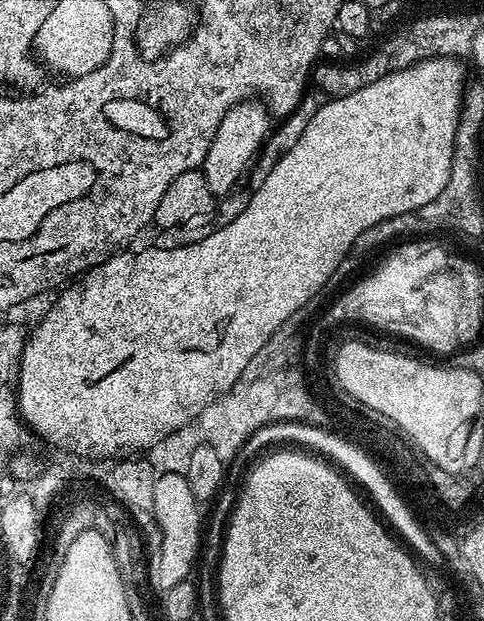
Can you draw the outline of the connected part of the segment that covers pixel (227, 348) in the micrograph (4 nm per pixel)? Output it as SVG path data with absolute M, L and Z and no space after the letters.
M429 56L424 60L419 60L417 64L413 64L409 68L398 69L394 73L385 74L384 78L379 78L376 82L356 90L356 94L348 94L328 101L324 106L320 106L320 110L316 110L316 114L312 116L312 120L308 122L308 126L304 128L303 133L296 138L296 142L291 149L280 157L272 170L269 171L268 176L256 184L255 192L252 194L250 192L248 199L245 201L243 212L232 219L232 222L224 224L222 228L209 234L208 238L204 238L203 241L198 241L194 245L180 246L179 248L170 248L168 250L156 249L150 246L147 247L147 252L138 253L126 252L130 250L119 250L107 258L103 264L98 264L95 268L88 269L87 272L81 273L77 279L70 282L75 282L75 284L67 283L65 285L67 288L59 294L58 301L43 314L42 321L34 329L29 329L26 345L23 346L23 356L16 383L16 408L21 418L29 418L34 424L34 428L42 428L45 436L60 438L64 443L72 445L77 452L89 452L90 454L96 450L98 452L115 452L117 448L121 451L128 451L132 446L148 444L148 438L152 438L158 443L166 435L170 435L182 428L182 420L189 418L193 412L198 412L198 408L202 408L202 404L206 404L206 400L210 400L210 396L214 396L214 392L222 392L222 388L226 388L226 384L230 384L230 380L234 380L234 376L238 376L238 372L242 372L242 364L246 364L246 360L250 360L250 356L254 356L254 352L258 352L258 348L262 346L262 340L266 340L266 336L270 336L270 332L274 332L275 326L282 324L282 320L286 320L286 316L290 312L294 312L294 308L298 308L298 304L302 304L302 300L306 300L306 296L310 296L310 292L314 292L314 288L318 288L318 284L322 284L322 280L330 280L330 268L334 268L334 264L338 264L339 258L345 259L351 255L352 250L350 250L350 247L354 243L356 245L359 243L363 233L375 229L379 221L385 222L397 216L421 213L422 208L428 206L428 202L436 199L440 194L440 190L444 190L444 186L448 186L448 178L452 170L452 158L454 157L454 139L456 138L456 130L460 127L459 120L463 106L463 92L468 83L468 76L462 73L462 64L461 59L453 56Z

